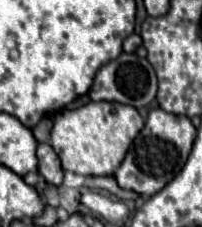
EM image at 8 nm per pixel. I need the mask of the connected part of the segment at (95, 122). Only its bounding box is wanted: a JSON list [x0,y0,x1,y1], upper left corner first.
[51,101,143,175]

